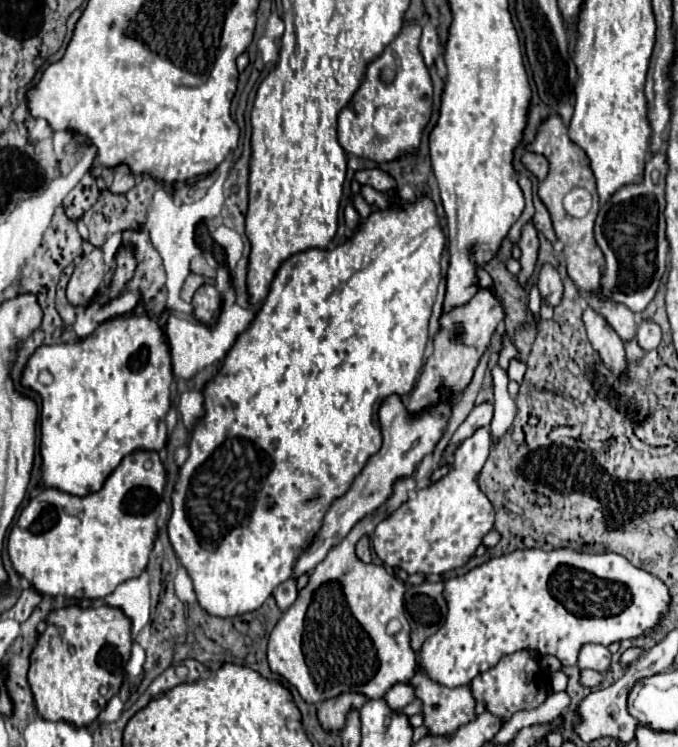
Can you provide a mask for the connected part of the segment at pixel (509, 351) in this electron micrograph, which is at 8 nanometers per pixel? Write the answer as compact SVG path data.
M507 331L501 333L501 341L503 341L503 349L501 349L501 353L499 353L499 365L501 365L503 369L507 369L509 361L511 361L513 357L519 357L519 351L517 351L515 345L511 343L511 339L507 337Z

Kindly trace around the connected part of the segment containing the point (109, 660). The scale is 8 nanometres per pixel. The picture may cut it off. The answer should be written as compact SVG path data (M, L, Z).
M65 607L57 609L47 617L47 629L39 635L37 645L31 653L29 667L29 685L35 699L35 709L43 719L49 721L67 721L75 727L91 725L97 715L103 711L107 701L119 693L119 687L125 677L125 665L131 653L131 623L123 615L121 609L115 607L97 607L97 609L81 609L81 607Z

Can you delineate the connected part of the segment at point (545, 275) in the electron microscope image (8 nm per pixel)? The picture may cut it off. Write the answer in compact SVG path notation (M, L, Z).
M545 263L541 267L541 273L539 273L539 281L537 281L537 287L541 291L541 297L543 301L547 301L549 305L557 305L563 297L563 283L561 283L561 277L557 273L557 269L549 263Z

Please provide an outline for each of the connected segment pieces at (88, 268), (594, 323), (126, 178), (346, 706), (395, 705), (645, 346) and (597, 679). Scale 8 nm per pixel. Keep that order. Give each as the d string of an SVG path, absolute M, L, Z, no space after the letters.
M93 249L81 257L77 263L73 277L67 285L67 299L71 305L85 305L85 301L97 293L105 277L105 261L103 251Z
M591 307L585 309L583 323L585 323L585 329L587 329L591 345L601 355L605 365L613 373L625 373L623 341L621 341L621 337L617 337L617 333L613 333L611 325L597 311L593 311Z
M127 165L113 167L113 181L109 185L109 191L113 193L127 193L135 185L135 175Z
M345 693L335 699L323 701L317 707L317 719L325 731L341 731L345 727L345 717L353 709L361 709L367 699L357 693Z
M399 683L393 689L389 689L389 693L385 693L383 699L391 711L397 711L413 701L413 687L409 683Z
M641 321L635 339L643 351L651 351L661 343L661 329L653 321Z
M583 669L581 671L581 677L579 677L579 683L583 687L599 687L603 681L603 675L597 673L597 671L591 671L591 669Z

